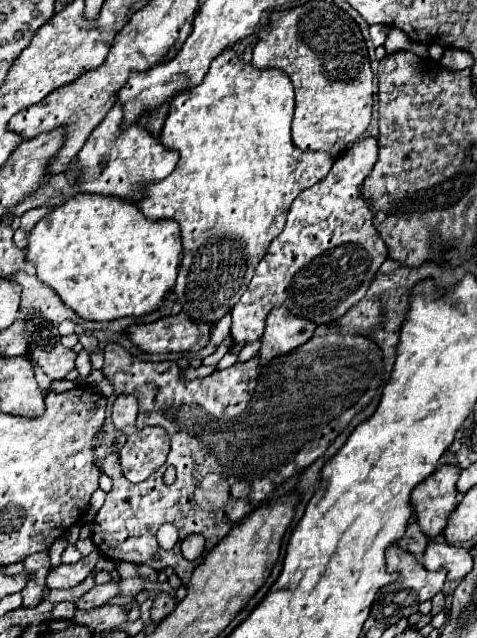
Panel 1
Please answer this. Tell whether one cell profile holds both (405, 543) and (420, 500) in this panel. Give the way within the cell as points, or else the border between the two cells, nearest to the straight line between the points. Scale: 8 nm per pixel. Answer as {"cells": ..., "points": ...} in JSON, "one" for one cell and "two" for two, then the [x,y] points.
{"cells":"two","points":[[416,522],[419,523],[421,530],[423,530],[423,532],[431,540]]}

